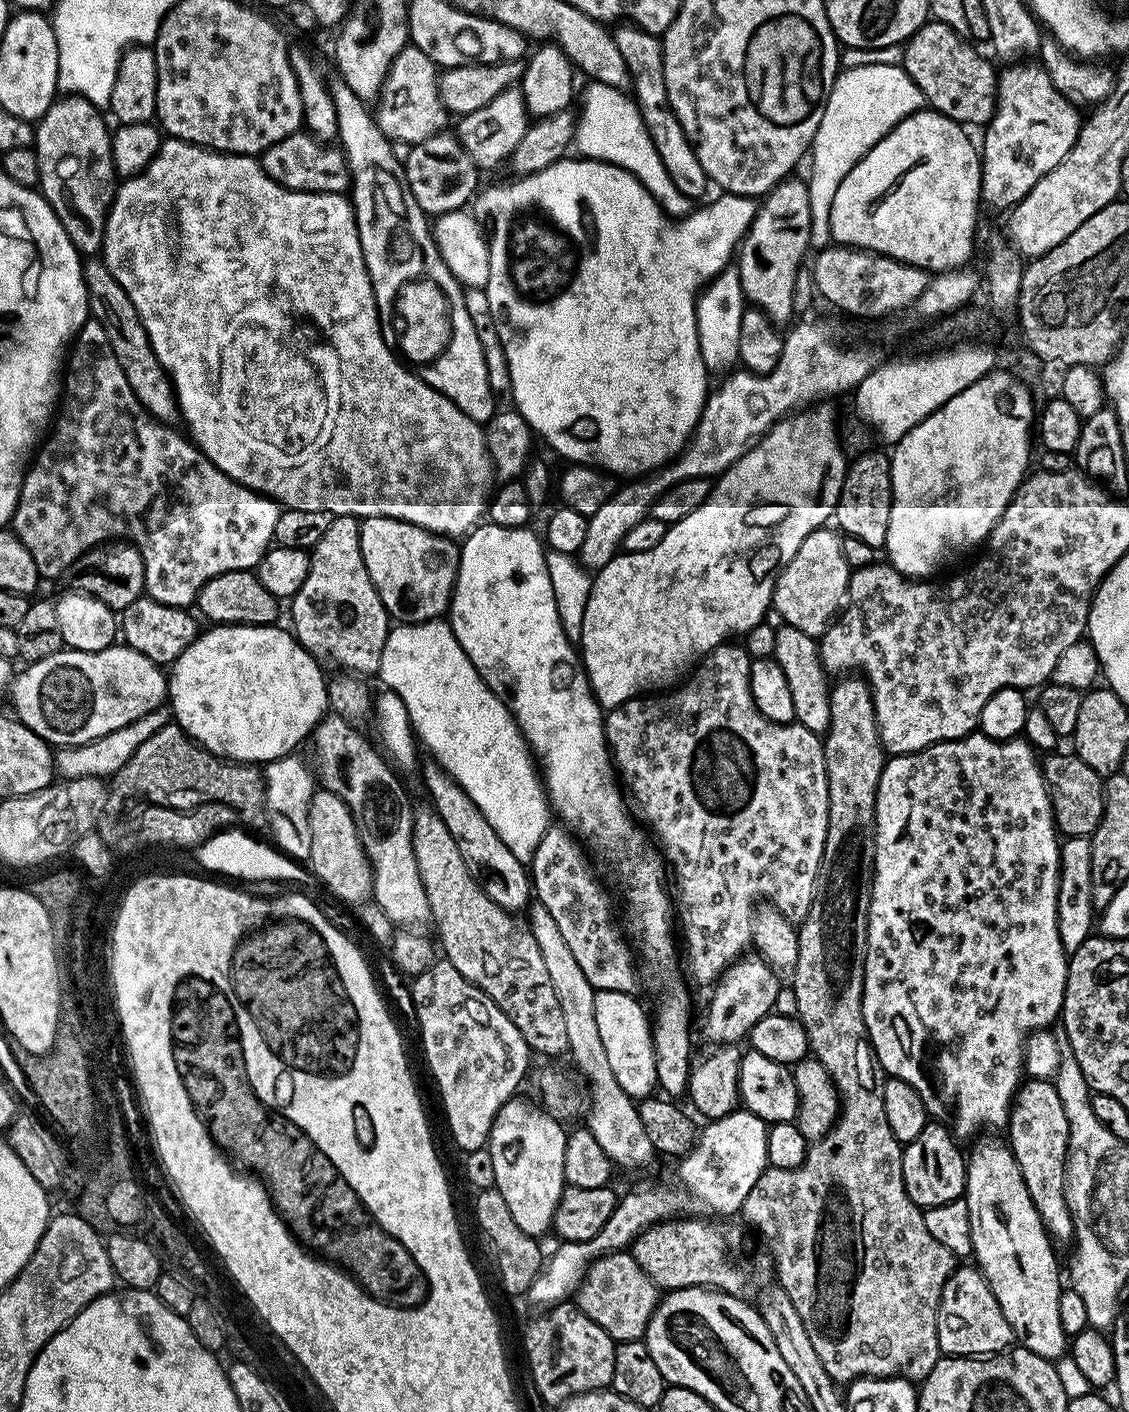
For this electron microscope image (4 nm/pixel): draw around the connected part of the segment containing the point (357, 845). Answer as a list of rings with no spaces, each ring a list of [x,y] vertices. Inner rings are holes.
[[[317,790],[310,802],[310,872],[313,877],[320,879],[334,895],[348,904],[359,906],[372,895],[372,866],[360,835],[356,829],[354,818],[338,798],[338,794]],[[312,864],[312,866],[311,866]]]

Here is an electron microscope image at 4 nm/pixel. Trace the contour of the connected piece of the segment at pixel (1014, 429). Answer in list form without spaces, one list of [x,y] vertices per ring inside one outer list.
[[[993,370],[986,373],[974,386],[966,386],[962,394],[954,394],[950,402],[946,402],[934,414],[927,416],[918,426],[914,426],[900,439],[891,449],[890,459],[892,461],[892,505],[890,506],[890,526],[886,526],[886,542],[883,551],[888,552],[887,563],[897,568],[903,576],[909,578],[932,578],[936,571],[944,564],[947,556],[955,552],[964,552],[967,548],[976,548],[987,541],[989,534],[994,530],[998,518],[1006,510],[1006,506],[1012,501],[1014,495],[1020,488],[1020,483],[1025,480],[1029,471],[1028,459],[1032,456],[1032,444],[1034,448],[1034,408],[1032,412],[1032,396],[1023,379],[1017,378],[1008,370]]]

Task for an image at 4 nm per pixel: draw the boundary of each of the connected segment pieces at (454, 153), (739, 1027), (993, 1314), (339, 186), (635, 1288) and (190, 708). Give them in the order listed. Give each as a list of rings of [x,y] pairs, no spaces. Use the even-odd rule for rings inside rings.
[[[451,131],[439,132],[412,145],[410,158],[402,163],[410,194],[414,194],[414,202],[418,202],[418,206],[422,206],[429,217],[461,211],[478,191],[476,163],[472,161],[470,154],[466,154],[460,139]]]
[[[744,954],[735,960],[716,981],[704,1016],[704,1036],[713,1045],[739,1045],[754,1026],[773,1011],[782,987],[781,977],[759,954]]]
[[[957,1267],[942,1290],[938,1318],[938,1346],[945,1356],[990,1356],[1003,1352],[1013,1343],[1012,1327],[998,1306],[979,1267]]]
[[[301,130],[282,138],[282,142],[274,142],[265,152],[260,153],[259,162],[264,167],[264,172],[276,184],[289,188],[291,192],[339,192],[347,193],[352,187],[352,175],[343,151],[331,143],[317,140],[307,131]]]
[[[631,1251],[607,1252],[605,1256],[592,1261],[592,1265],[588,1267],[584,1281],[574,1293],[574,1303],[580,1311],[586,1314],[586,1318],[598,1322],[598,1326],[602,1326],[602,1330],[606,1330],[606,1334],[610,1334],[612,1340],[617,1342],[643,1340],[646,1326],[658,1303],[658,1289],[654,1281],[644,1273],[642,1266],[638,1266]]]
[[[223,624],[213,625],[210,630],[199,633],[196,640],[179,655],[168,674],[168,706],[171,706],[173,719],[181,729],[196,743],[202,745],[208,752],[214,753],[235,763],[265,764],[278,757],[289,755],[296,750],[300,741],[307,739],[327,715],[330,705],[328,703],[327,677],[320,662],[295,641],[289,629],[280,628],[281,625],[256,624]]]

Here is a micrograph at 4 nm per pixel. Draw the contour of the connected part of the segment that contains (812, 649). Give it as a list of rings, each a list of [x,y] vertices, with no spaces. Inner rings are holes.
[[[781,623],[776,628],[771,659],[776,660],[778,666],[782,666],[782,674],[786,674],[790,695],[794,698],[795,723],[806,726],[806,730],[817,734],[827,732],[830,726],[830,698],[828,697],[830,682],[820,661],[820,645],[817,637],[802,634],[798,626]]]

